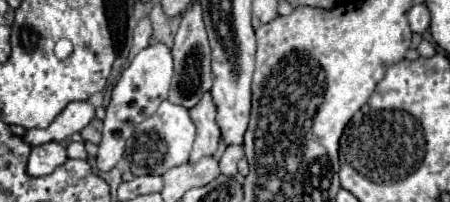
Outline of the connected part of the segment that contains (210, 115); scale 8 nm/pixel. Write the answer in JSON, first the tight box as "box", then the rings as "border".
{"box":[190,93,220,161],"border":[[[204,93],[198,105],[190,109],[190,117],[196,123],[196,141],[190,155],[190,161],[198,161],[200,157],[214,155],[220,145],[220,127],[216,123],[216,103],[210,93]]]}

